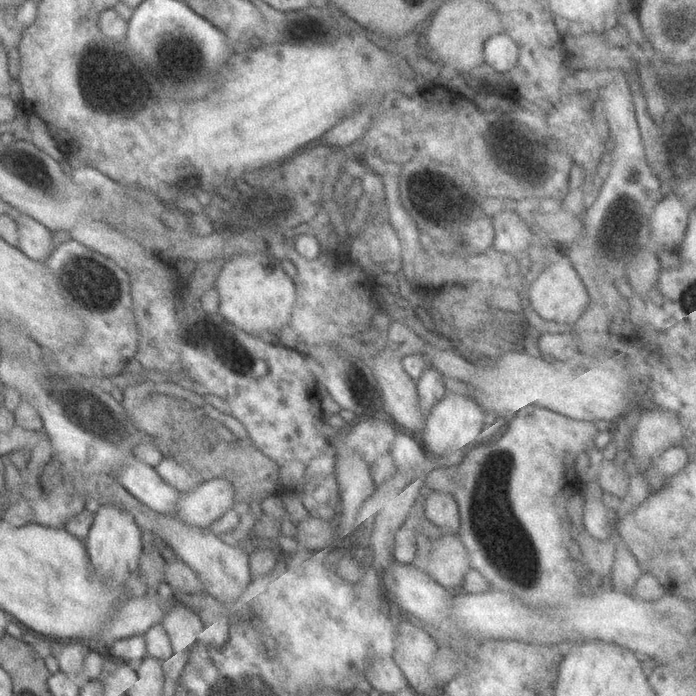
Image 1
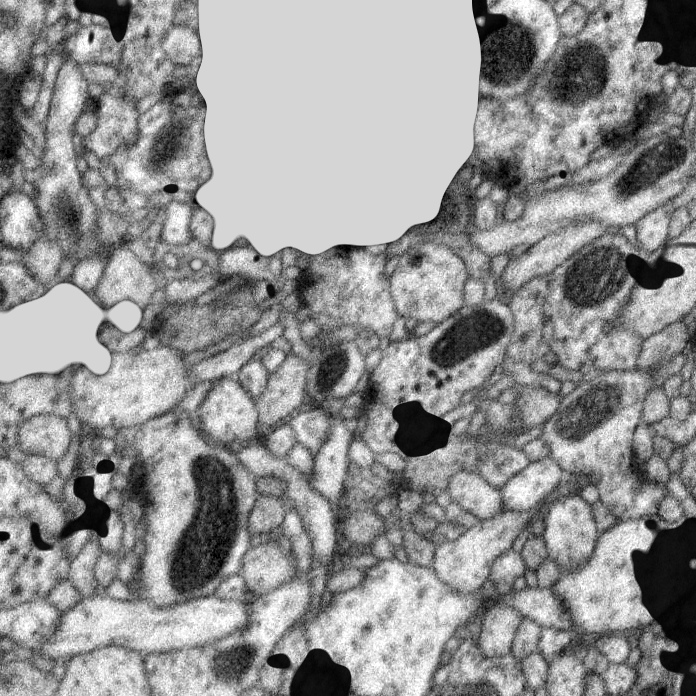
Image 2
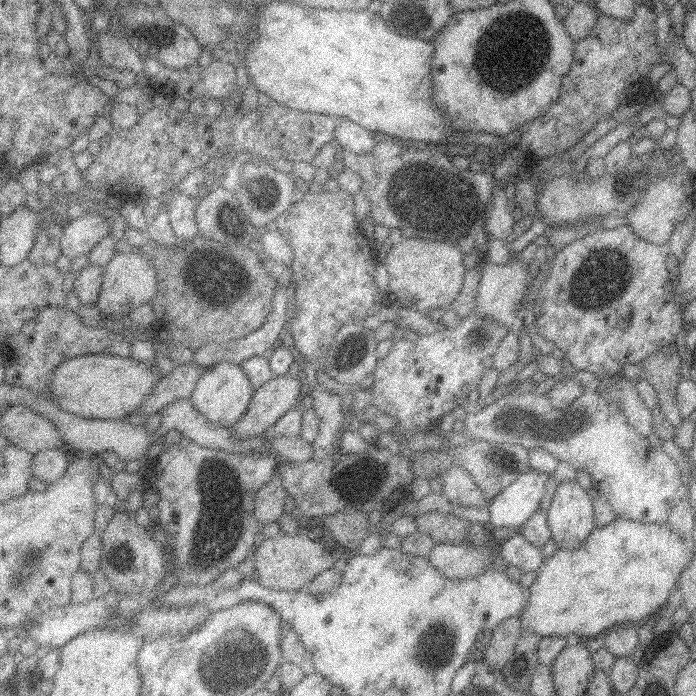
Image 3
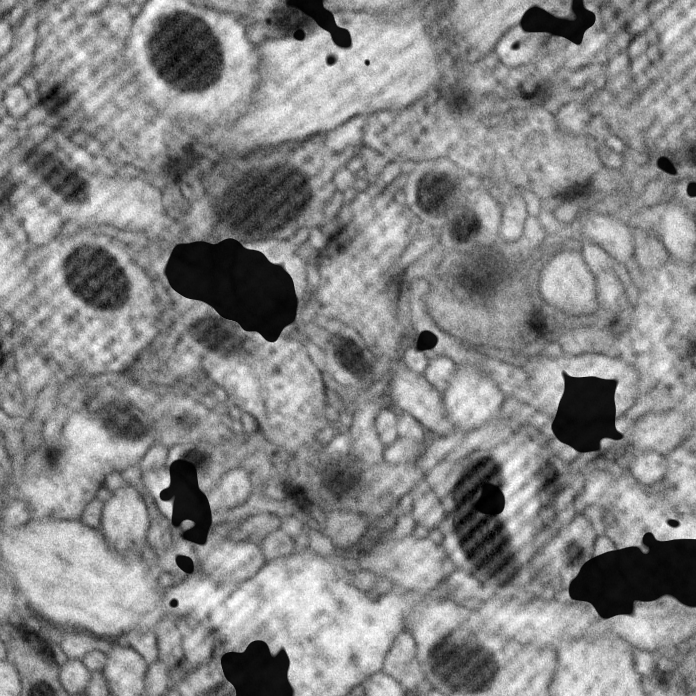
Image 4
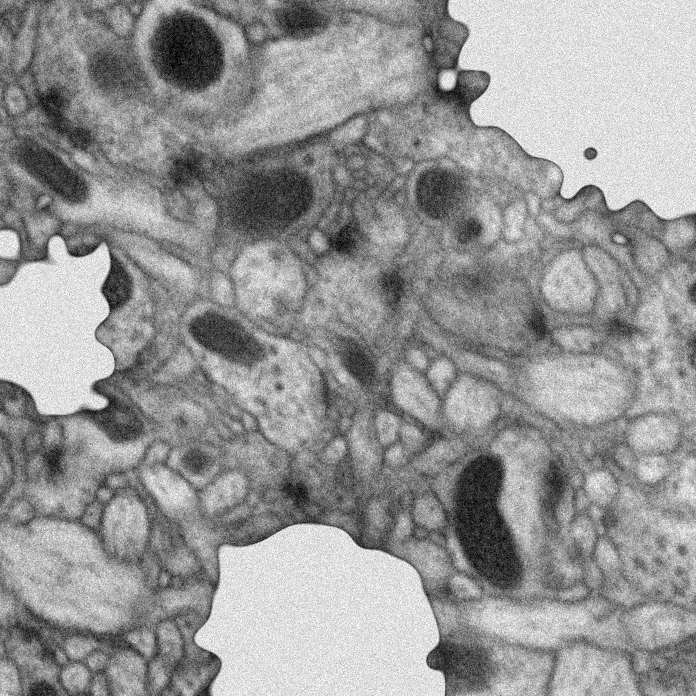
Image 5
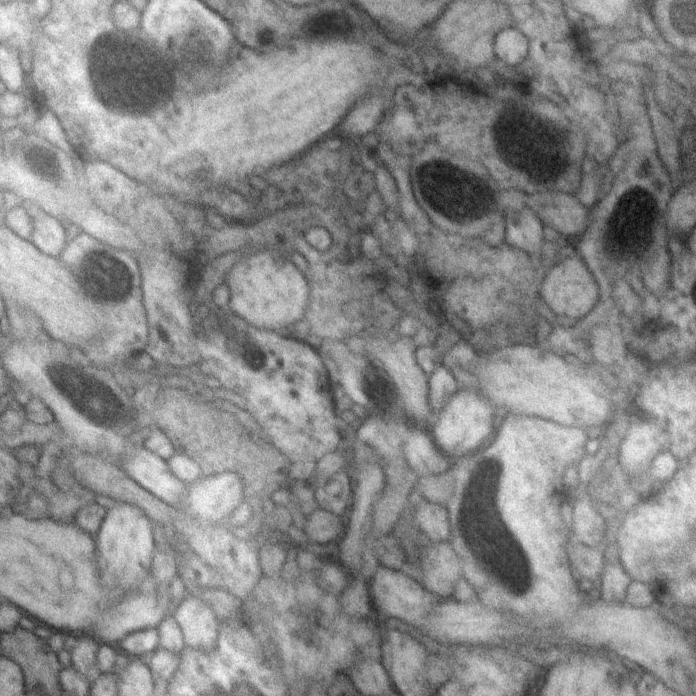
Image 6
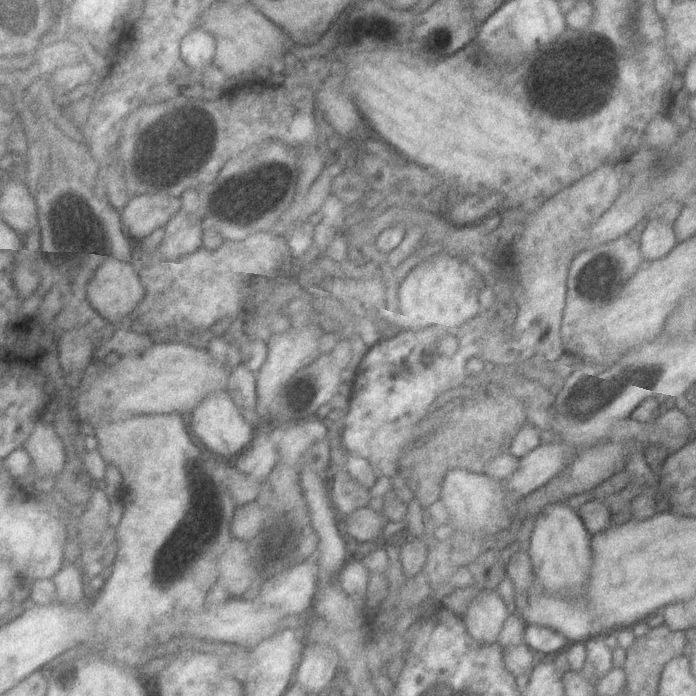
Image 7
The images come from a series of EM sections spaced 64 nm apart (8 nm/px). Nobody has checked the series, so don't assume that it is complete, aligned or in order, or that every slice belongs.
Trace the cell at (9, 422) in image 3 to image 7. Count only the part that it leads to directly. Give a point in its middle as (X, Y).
(46, 454)

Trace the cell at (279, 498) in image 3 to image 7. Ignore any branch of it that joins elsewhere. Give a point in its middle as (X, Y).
(246, 521)

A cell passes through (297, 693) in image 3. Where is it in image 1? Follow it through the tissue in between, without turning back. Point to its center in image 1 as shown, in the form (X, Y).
(382, 674)

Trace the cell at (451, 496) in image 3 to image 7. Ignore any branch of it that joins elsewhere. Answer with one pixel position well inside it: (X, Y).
(476, 503)

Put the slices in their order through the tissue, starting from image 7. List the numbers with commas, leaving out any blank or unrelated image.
7, 6, 1, 2, 5, 4, 3

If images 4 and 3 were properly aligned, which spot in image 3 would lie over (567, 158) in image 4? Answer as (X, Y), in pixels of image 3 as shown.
(128, 158)

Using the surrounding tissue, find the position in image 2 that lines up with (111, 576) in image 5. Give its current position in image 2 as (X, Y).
(584, 576)

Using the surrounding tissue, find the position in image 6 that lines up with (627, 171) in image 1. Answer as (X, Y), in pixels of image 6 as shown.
(638, 164)

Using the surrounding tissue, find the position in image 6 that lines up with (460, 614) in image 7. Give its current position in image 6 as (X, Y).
(223, 616)

